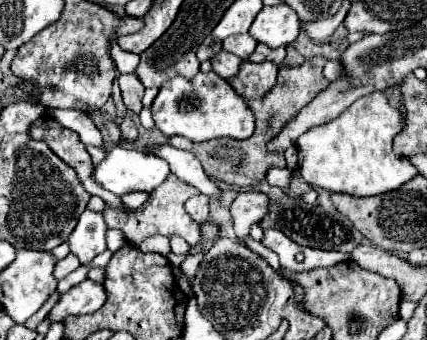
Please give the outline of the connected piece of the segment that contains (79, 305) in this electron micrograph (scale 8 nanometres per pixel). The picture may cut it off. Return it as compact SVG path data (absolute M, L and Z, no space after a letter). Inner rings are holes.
M85 279L79 285L71 287L67 293L63 293L57 301L57 305L49 311L47 321L57 323L63 321L67 315L77 315L77 313L95 313L97 309L106 301L106 293L103 285Z

